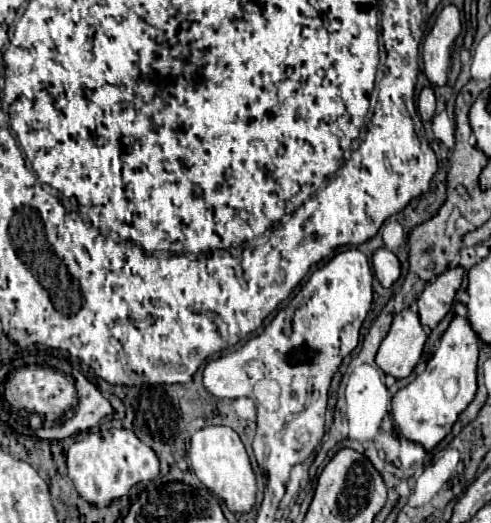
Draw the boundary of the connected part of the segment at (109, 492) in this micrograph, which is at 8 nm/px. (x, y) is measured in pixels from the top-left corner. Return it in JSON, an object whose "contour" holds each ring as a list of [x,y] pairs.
{"contour":[[[109,428],[91,432],[83,440],[71,444],[67,452],[67,472],[77,492],[95,506],[107,506],[111,500],[129,492],[129,488],[143,480],[153,480],[159,474],[159,458],[153,448],[143,444],[133,430]]]}

